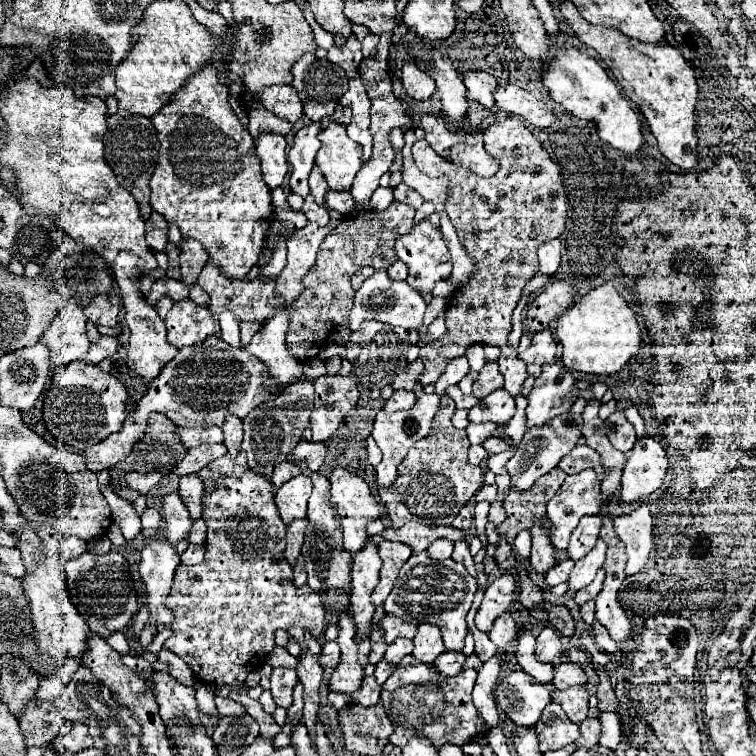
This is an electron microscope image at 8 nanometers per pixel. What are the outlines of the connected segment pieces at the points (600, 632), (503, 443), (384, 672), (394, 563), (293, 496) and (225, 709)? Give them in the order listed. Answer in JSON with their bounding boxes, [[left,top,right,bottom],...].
[[593,622,617,652],[483,436,513,454],[375,660,393,684],[371,540,413,608],[275,474,313,524],[215,696,245,716]]

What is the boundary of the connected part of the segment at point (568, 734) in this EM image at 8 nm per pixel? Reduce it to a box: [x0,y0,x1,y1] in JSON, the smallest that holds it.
[535,702,581,752]

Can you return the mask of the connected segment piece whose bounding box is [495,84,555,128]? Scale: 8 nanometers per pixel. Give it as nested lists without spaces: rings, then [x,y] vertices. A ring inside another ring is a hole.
[[[501,84],[495,92],[495,100],[501,110],[519,116],[521,120],[525,120],[535,128],[549,128],[555,122],[555,114],[549,110],[545,102],[537,100],[533,94],[513,84],[505,84],[505,86]]]

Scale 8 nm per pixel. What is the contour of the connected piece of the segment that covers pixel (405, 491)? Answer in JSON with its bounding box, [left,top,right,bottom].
[379,396,483,528]

